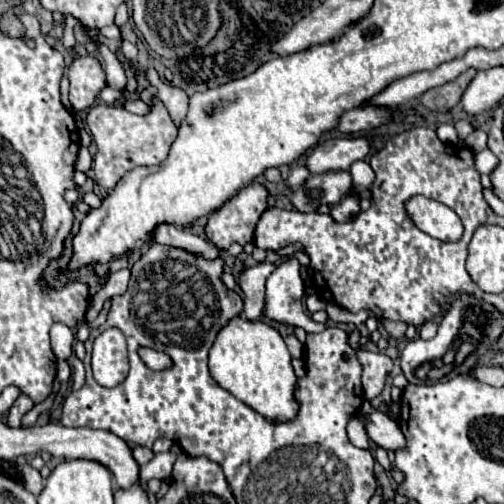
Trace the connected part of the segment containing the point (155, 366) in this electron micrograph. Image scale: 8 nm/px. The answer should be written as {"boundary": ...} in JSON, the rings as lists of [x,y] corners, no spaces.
{"boundary":[[[140,348],[140,356],[152,370],[164,370],[172,364],[170,358],[164,352],[156,352],[156,350],[150,350],[150,348]]]}

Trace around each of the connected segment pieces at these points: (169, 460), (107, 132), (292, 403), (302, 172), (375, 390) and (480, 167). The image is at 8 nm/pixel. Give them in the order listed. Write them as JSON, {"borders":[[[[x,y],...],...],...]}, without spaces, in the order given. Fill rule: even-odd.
{"borders":[[[[174,444],[174,448],[170,452],[162,452],[162,454],[156,454],[148,464],[144,464],[140,468],[140,478],[142,482],[146,484],[150,478],[158,478],[158,480],[168,480],[170,474],[172,474],[172,466],[174,466],[174,460],[176,456],[180,454],[180,448]]],[[[154,98],[154,106],[148,116],[130,114],[128,110],[124,110],[124,106],[116,104],[96,104],[90,108],[86,122],[92,132],[92,140],[98,146],[92,170],[96,174],[96,182],[106,190],[112,190],[128,170],[136,166],[156,166],[166,160],[170,146],[178,136],[168,110],[158,98]]],[[[242,316],[230,320],[210,350],[210,374],[224,390],[270,422],[290,422],[298,414],[292,356],[278,330],[266,322],[250,322]]],[[[294,166],[292,170],[290,170],[290,174],[288,174],[288,178],[284,180],[284,186],[286,188],[290,188],[290,190],[294,190],[296,186],[302,186],[302,182],[308,178],[308,170],[306,170],[306,166]]],[[[358,348],[358,360],[362,362],[364,394],[372,400],[382,392],[384,380],[392,370],[392,360],[382,352],[368,352],[362,348]]],[[[482,150],[474,156],[474,164],[480,174],[490,174],[490,170],[494,170],[494,166],[498,166],[498,158],[494,156],[492,150]]]]}

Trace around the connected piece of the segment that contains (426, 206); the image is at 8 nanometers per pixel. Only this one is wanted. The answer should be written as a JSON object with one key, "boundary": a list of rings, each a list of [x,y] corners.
{"boundary":[[[416,196],[406,202],[406,210],[412,222],[432,238],[438,238],[442,242],[458,242],[462,238],[464,226],[460,218],[442,202]]]}

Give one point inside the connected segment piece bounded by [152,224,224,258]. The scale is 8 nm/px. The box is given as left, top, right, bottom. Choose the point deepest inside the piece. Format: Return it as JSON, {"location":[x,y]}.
{"location":[168,234]}

